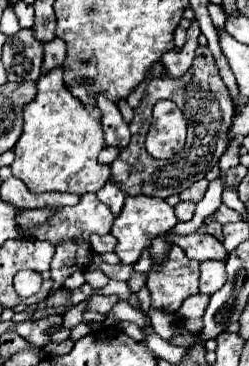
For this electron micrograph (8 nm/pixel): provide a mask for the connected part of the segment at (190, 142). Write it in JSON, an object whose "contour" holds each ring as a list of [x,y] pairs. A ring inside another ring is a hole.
{"contour":[[[199,46],[191,68],[181,78],[161,76],[149,82],[143,102],[139,108],[135,108],[135,118],[129,124],[131,142],[129,146],[125,146],[125,150],[121,150],[117,160],[111,164],[111,178],[129,196],[149,194],[157,198],[167,198],[169,194],[179,194],[185,188],[189,188],[193,182],[205,178],[205,174],[219,162],[221,154],[229,144],[227,130],[231,126],[231,120],[233,120],[231,94],[219,76],[213,54],[209,52],[207,46]],[[159,98],[173,100],[183,110],[187,120],[187,130],[189,130],[185,148],[181,150],[181,154],[175,154],[171,160],[155,160],[145,150],[145,136],[149,130],[151,110]]]}

